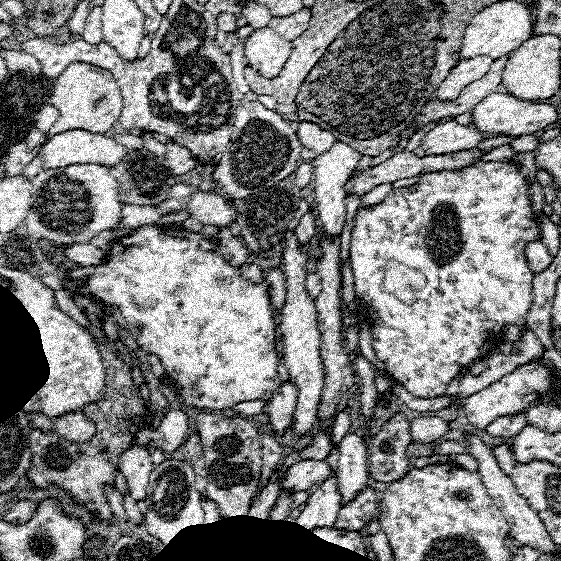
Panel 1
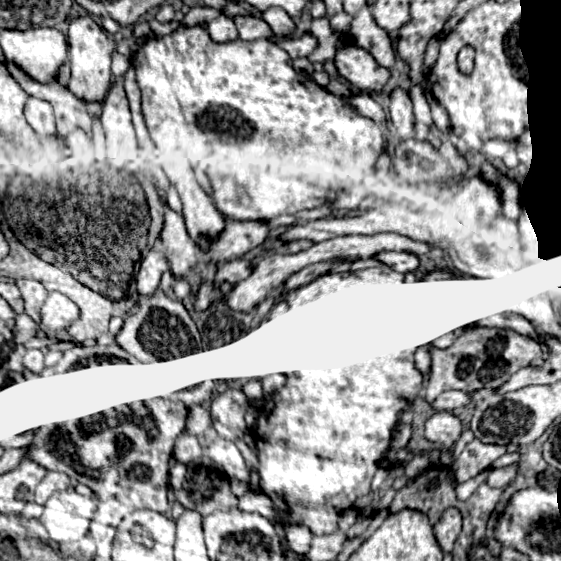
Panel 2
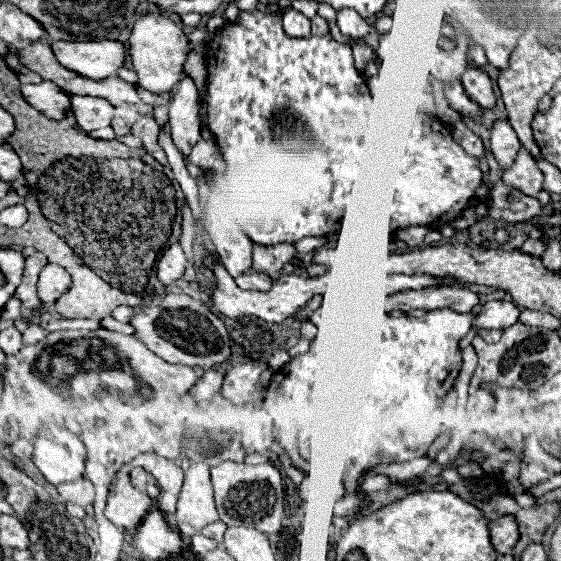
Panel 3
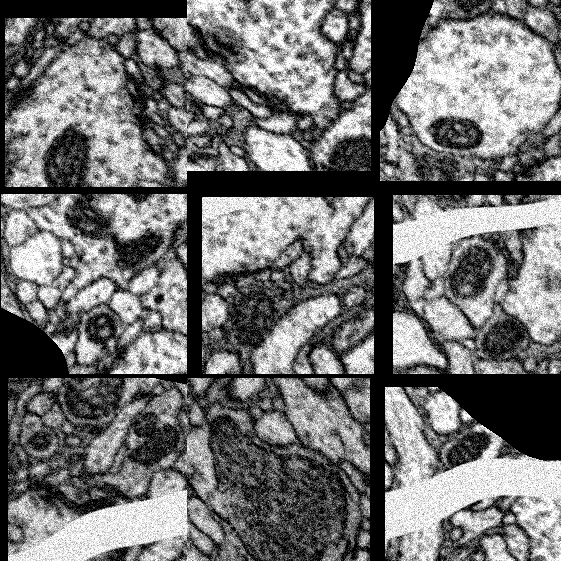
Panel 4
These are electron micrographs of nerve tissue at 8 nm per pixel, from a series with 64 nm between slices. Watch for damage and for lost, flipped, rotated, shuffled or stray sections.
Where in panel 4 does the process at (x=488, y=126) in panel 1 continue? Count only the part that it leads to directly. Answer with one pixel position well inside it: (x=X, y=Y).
(x=282, y=157)

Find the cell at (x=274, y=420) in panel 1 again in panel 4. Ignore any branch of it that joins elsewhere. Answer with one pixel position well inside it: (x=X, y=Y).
(x=364, y=230)

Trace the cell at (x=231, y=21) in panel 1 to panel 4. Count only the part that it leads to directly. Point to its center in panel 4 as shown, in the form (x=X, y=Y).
(x=129, y=306)

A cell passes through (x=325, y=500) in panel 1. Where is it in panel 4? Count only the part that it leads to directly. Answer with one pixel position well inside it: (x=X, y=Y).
(x=441, y=408)

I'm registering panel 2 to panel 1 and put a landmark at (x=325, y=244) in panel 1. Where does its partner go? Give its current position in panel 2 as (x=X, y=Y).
(x=260, y=243)

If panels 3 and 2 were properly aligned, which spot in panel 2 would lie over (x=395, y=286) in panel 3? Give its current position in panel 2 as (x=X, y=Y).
(x=329, y=249)

